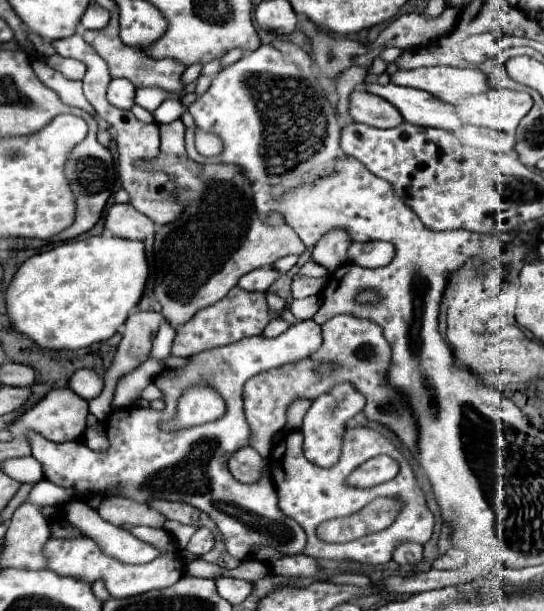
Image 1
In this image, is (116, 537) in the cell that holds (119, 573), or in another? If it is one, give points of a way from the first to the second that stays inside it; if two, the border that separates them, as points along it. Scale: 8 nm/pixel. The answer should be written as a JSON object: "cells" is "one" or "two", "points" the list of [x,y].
{"cells":"two","points":[[86,537],[96,541],[101,547],[103,554],[116,557],[118,561],[125,564],[144,564],[152,562],[158,557]]}

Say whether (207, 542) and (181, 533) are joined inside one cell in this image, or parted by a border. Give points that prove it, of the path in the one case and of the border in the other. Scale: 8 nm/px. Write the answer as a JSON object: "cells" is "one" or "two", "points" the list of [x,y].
{"cells":"two","points":[[186,549],[186,545],[189,543],[189,540],[193,537],[193,534],[196,532],[196,527]]}

